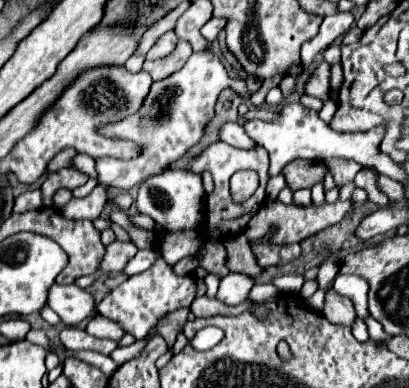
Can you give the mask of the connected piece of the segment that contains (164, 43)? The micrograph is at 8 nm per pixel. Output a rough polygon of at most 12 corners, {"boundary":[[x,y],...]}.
{"boundary":[[166,32],[148,50],[146,60],[170,54],[178,42],[176,33]]}

